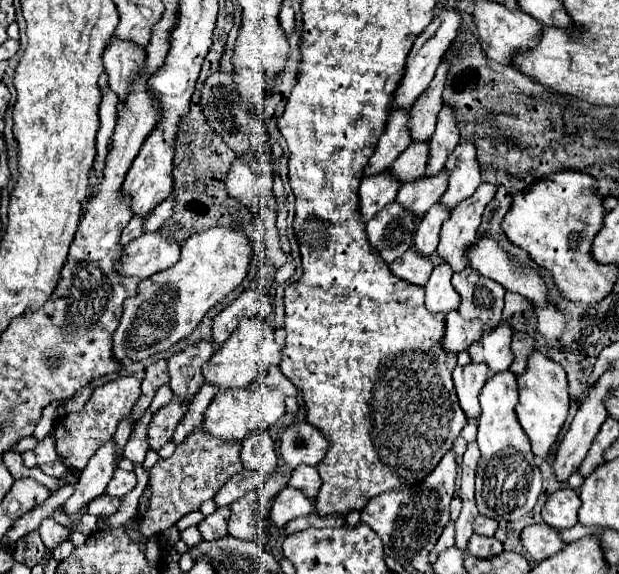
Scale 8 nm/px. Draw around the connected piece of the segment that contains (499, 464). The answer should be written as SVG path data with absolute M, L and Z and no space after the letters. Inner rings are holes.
M510 371L496 373L492 379L486 381L480 393L480 405L482 405L482 415L478 419L478 447L480 447L480 461L476 467L476 507L480 515L492 517L498 523L510 523L522 519L526 513L530 513L536 505L536 499L542 489L542 475L540 469L534 461L534 455L530 451L530 441L526 433L522 431L518 419L516 419L516 407L518 403L518 383L516 375Z

